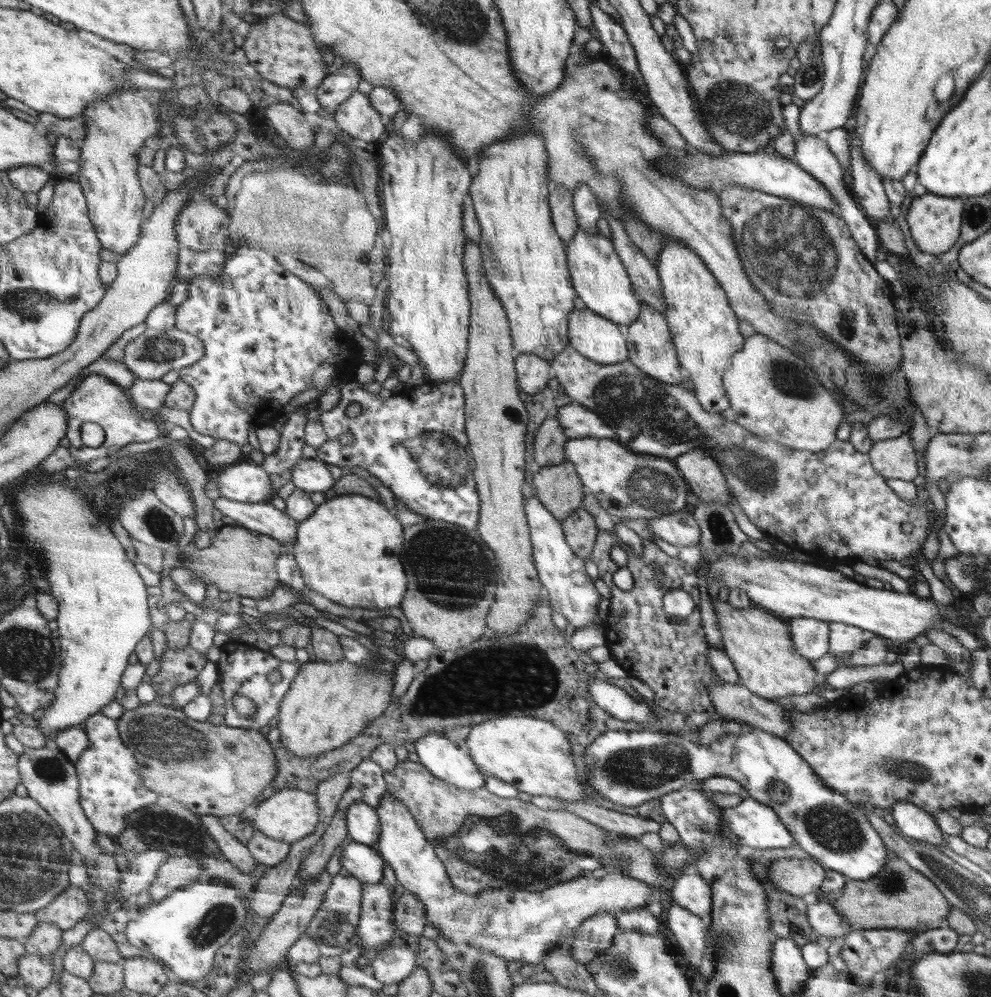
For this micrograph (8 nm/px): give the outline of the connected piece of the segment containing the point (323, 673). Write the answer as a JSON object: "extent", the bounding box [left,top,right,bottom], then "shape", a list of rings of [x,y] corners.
{"extent":[279,658,394,758],"shape":[[[376,658],[376,670],[350,662],[315,662],[302,664],[287,697],[280,703],[279,728],[283,747],[296,758],[312,758],[346,745],[352,738],[388,710],[392,698],[394,664]]]}

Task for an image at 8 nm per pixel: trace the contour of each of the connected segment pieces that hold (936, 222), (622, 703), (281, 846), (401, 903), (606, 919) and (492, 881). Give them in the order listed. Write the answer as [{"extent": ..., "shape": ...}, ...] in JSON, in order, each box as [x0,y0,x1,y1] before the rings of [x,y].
[{"extent":[907,191,962,254],"shape":[[[926,191],[917,196],[910,204],[907,214],[907,225],[916,246],[924,252],[942,254],[958,240],[962,226],[962,198],[947,197]]]},{"extent":[588,675,655,723],"shape":[[[593,675],[588,683],[588,694],[596,706],[623,721],[647,723],[655,714],[649,702],[638,702],[624,690],[612,685],[605,676]]]},{"extent":[247,831,290,868],"shape":[[[254,831],[247,845],[257,862],[266,868],[280,864],[287,857],[290,847],[289,842],[266,836],[260,831]]]},{"extent":[393,891,427,936],"shape":[[[404,891],[393,910],[396,926],[410,935],[421,936],[427,924],[426,905],[415,894]]]},{"extent":[571,913,618,964],"shape":[[[600,913],[590,916],[576,928],[575,940],[571,944],[572,958],[577,963],[587,964],[599,954],[607,952],[618,928],[618,915]]]},{"extent":[384,762,627,895],"shape":[[[398,762],[394,770],[384,772],[387,792],[391,792],[408,807],[415,821],[426,832],[428,842],[434,844],[450,882],[464,894],[475,895],[486,889],[510,889],[537,892],[551,889],[561,882],[585,877],[577,863],[587,856],[604,861],[601,872],[625,874],[627,858],[616,852],[616,845],[606,830],[572,811],[544,809],[518,797],[502,798],[484,787],[466,790],[432,775],[421,763]]]}]

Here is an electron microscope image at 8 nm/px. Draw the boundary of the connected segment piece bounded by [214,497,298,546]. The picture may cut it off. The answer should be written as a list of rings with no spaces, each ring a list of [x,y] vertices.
[[[220,497],[214,501],[215,508],[236,520],[240,527],[267,534],[282,544],[295,544],[298,523],[288,514],[275,508],[271,502],[238,502]]]

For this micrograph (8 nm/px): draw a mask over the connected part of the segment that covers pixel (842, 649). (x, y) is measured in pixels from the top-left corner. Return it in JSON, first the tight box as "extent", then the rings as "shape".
{"extent":[828,622,875,659],"shape":[[[828,622],[828,627],[831,628],[829,653],[836,659],[852,656],[852,652],[860,652],[875,637],[870,630],[840,622]]]}

